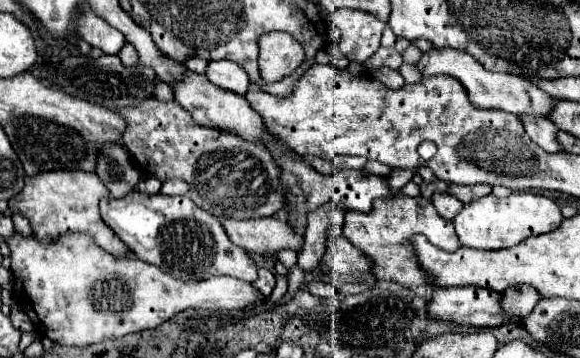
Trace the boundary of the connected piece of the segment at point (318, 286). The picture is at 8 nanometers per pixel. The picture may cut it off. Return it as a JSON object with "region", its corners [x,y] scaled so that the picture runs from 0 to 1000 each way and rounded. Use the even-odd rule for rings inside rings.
{"region":[[[536,782],[529,793],[529,810],[550,832],[574,832],[581,821],[581,810],[567,788],[557,788],[557,782]]]}

